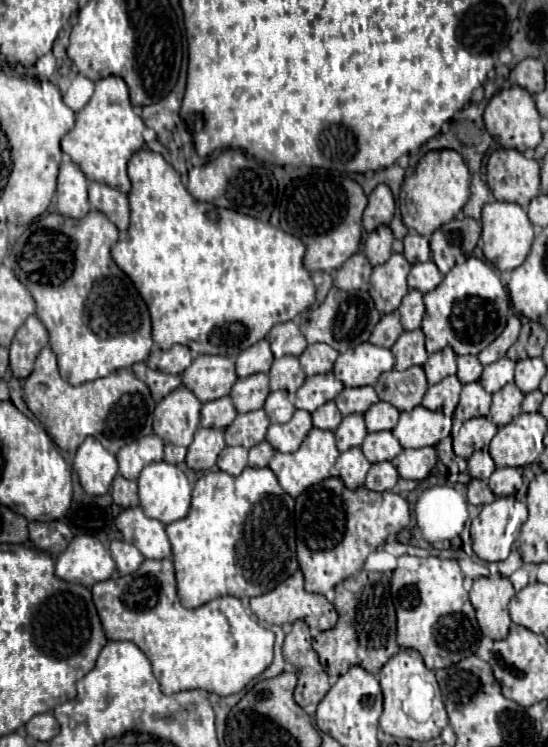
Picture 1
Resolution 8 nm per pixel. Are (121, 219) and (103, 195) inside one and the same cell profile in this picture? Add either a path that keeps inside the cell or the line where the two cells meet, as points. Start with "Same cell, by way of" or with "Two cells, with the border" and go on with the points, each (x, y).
Same cell, by way of (110, 209)

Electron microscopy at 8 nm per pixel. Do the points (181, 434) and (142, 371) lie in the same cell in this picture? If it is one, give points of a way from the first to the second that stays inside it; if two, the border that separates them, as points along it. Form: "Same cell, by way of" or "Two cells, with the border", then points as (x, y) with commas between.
Two cells, with the border (156, 404), (160, 402), (160, 400), (163, 400), (166, 396), (168, 396), (170, 392), (173, 392), (176, 388), (179, 388), (181, 385)

